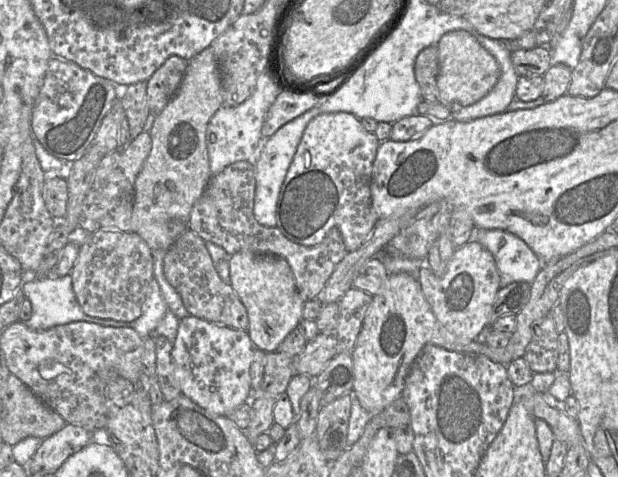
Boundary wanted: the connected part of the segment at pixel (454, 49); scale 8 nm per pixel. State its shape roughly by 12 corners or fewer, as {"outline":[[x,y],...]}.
{"outline":[[469,32],[437,43],[440,103],[466,107],[498,82],[496,59]]}

